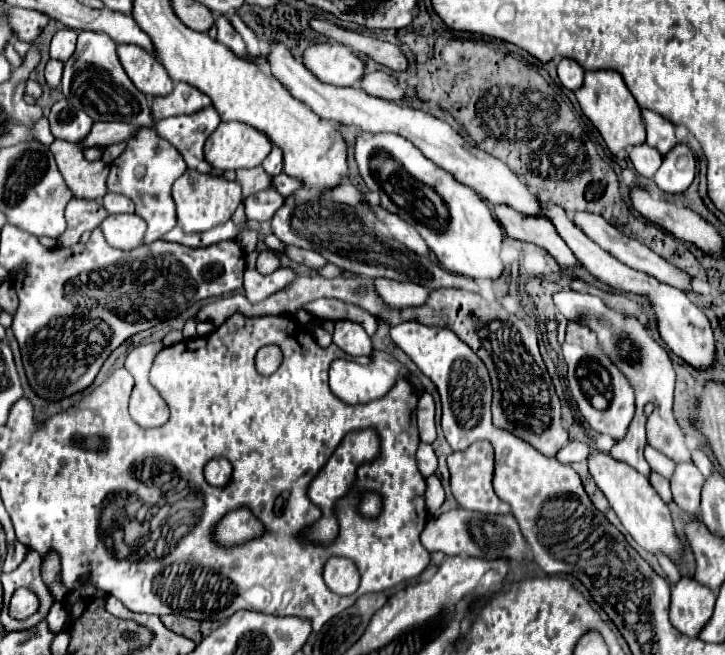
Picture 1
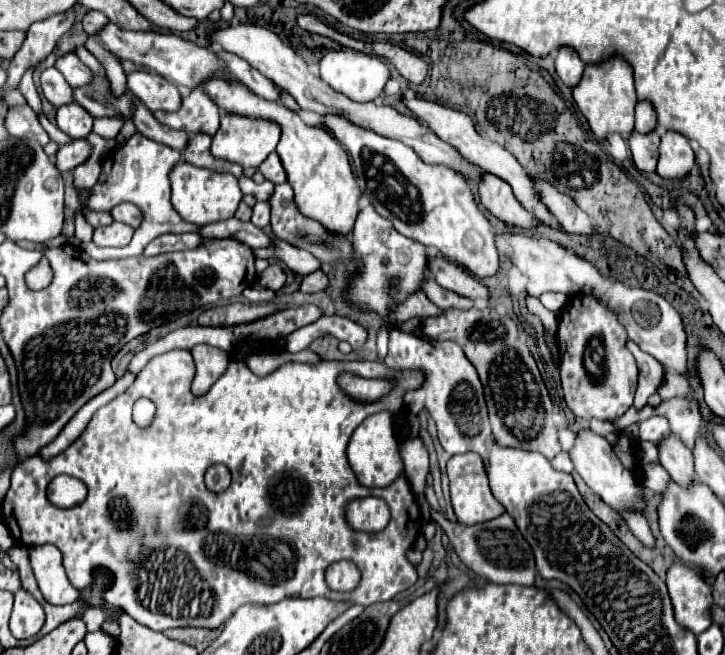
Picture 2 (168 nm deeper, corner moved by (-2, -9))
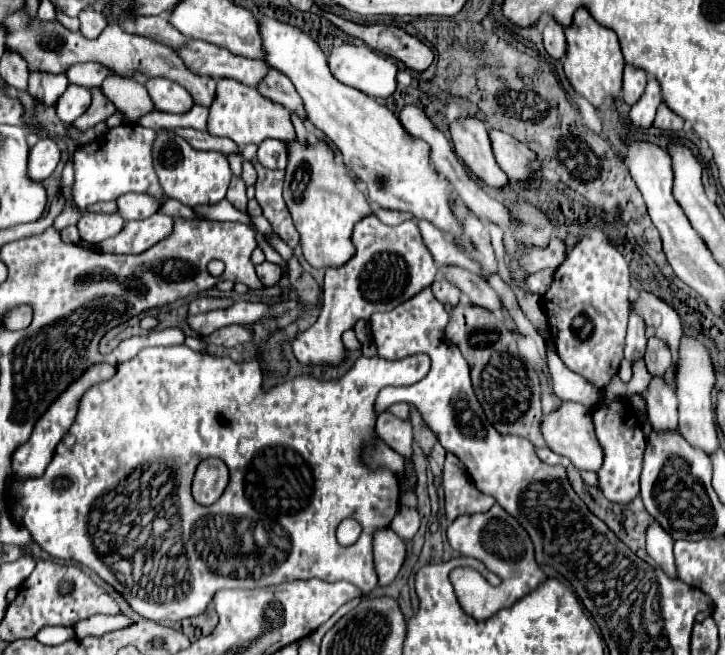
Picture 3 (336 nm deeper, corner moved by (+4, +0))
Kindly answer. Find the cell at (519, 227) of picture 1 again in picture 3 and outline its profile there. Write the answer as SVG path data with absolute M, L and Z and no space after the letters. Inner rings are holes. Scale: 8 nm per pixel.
M457 118L449 124L449 128L455 154L479 180L495 190L509 186L507 174L495 160L485 122L477 118Z

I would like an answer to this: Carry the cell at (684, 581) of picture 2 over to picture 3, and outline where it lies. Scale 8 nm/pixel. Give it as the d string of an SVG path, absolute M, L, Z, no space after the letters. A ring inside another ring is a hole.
M657 522L647 528L647 554L661 566L667 576L675 580L679 578L673 558L673 538Z

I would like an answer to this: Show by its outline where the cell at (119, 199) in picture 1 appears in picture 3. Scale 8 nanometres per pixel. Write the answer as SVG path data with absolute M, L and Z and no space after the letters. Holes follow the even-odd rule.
M123 194L117 198L117 212L125 222L145 220L145 216L157 212L157 206L159 202L151 200L151 196L145 194Z

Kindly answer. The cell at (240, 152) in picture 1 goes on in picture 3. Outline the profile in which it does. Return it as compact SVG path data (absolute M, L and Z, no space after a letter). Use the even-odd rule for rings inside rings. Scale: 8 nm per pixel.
M219 80L217 96L209 108L207 132L211 136L225 136L233 140L239 148L247 144L261 144L261 140L277 138L277 140L293 140L295 130L289 120L289 110L273 104L269 98L261 96L257 88L239 84L237 80Z

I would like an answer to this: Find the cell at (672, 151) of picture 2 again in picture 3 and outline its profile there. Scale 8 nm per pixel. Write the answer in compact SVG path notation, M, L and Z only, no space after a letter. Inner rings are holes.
M661 104L661 108L657 110L657 116L655 116L655 128L659 128L659 130L681 130L683 120L679 116L675 116L665 104Z

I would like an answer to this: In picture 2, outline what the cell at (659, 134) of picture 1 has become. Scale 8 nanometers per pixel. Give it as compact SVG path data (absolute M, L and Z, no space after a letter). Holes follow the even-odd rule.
M637 101L635 107L635 129L639 133L649 133L653 131L657 125L657 117L655 117L655 107L649 101Z

